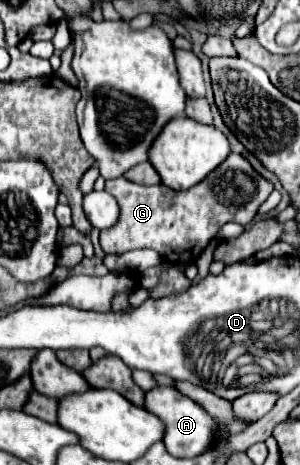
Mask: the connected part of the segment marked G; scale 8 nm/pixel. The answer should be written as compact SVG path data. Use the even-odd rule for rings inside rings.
M230 154L200 184L188 190L176 192L164 184L142 186L126 180L124 176L108 180L106 190L118 200L120 207L118 222L113 227L100 231L99 242L106 254L152 248L162 256L162 260L176 266L186 266L198 260L202 250L224 224L238 222L246 226L252 222L258 206L270 196L274 188L250 166L248 160L244 160L240 154Z

